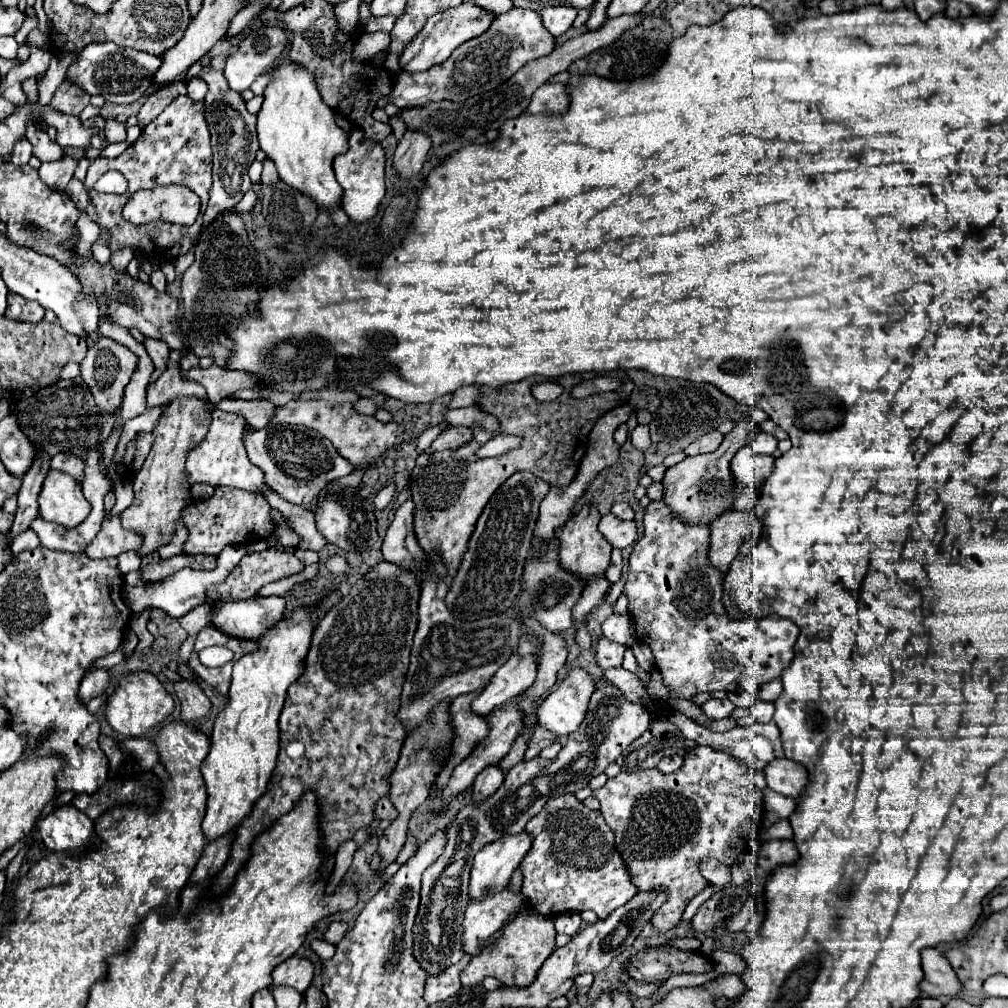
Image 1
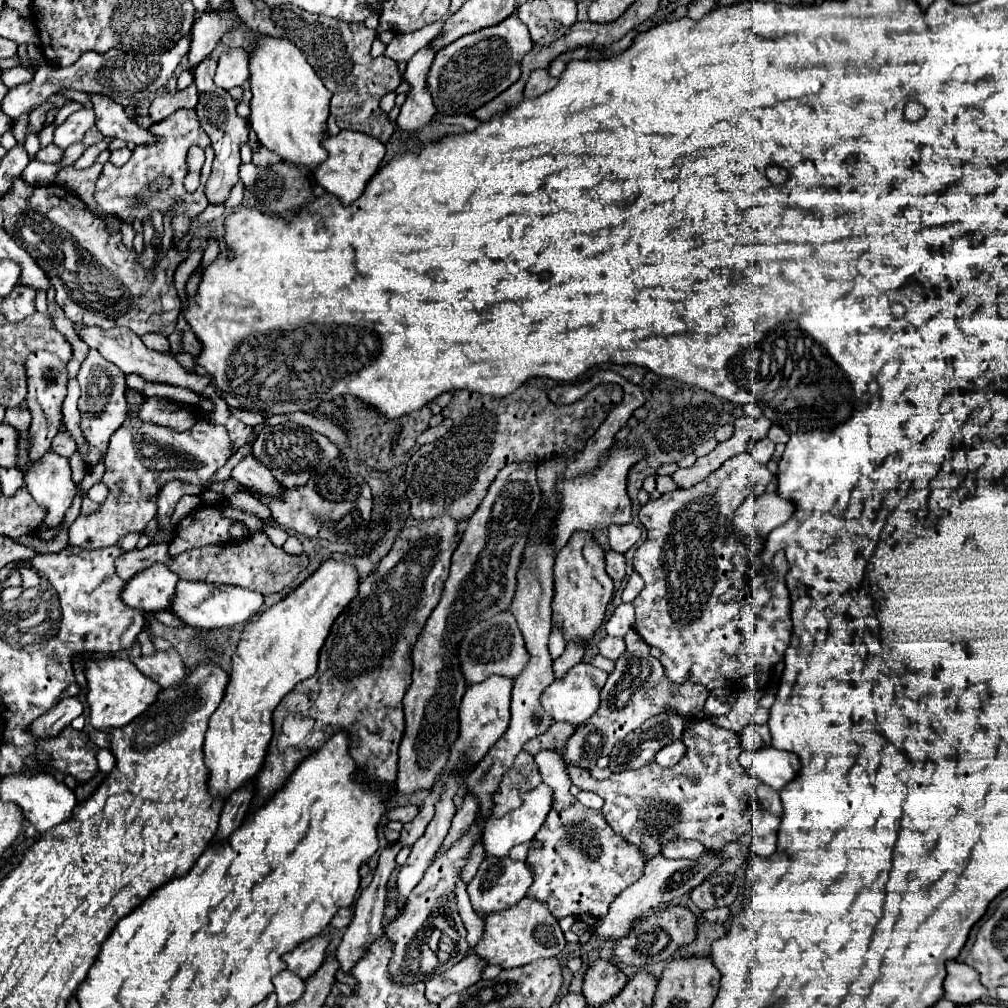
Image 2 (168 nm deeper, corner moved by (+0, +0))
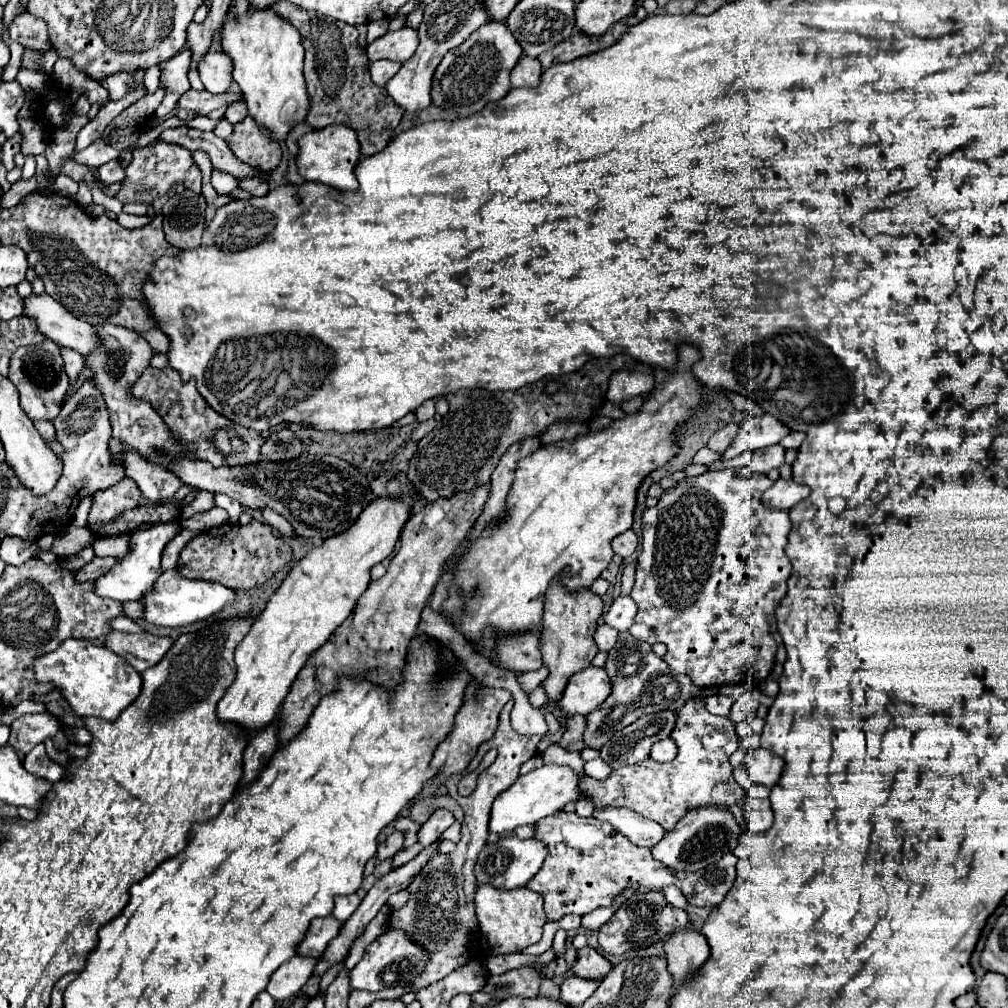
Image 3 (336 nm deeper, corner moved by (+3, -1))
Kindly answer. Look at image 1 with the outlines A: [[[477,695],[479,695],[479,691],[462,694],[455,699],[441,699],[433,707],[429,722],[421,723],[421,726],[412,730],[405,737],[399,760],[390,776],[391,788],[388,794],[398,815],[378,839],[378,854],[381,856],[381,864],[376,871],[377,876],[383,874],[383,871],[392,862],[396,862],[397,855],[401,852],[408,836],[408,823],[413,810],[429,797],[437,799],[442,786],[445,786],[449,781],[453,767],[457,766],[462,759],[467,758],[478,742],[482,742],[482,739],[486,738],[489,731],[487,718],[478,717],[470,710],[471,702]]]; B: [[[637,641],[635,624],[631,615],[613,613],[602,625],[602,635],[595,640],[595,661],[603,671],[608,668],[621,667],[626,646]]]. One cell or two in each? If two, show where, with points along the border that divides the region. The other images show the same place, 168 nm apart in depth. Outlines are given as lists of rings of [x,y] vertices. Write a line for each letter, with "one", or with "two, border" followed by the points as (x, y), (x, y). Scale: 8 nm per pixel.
A: two, border (453, 699), (449, 706), (454, 732), (453, 752), (438, 773), (431, 787), (430, 796)
B: two, border (601, 635), (613, 640), (625, 646)

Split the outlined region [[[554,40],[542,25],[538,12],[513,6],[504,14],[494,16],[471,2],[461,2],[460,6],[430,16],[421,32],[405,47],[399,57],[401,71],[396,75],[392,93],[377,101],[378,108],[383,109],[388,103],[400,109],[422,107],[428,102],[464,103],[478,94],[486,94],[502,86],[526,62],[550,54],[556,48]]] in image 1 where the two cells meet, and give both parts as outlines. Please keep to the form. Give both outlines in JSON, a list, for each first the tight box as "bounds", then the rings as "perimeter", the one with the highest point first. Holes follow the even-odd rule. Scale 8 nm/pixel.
[{"bounds":[400,2,496,73],"perimeter":[[[461,2],[460,6],[448,8],[434,16],[430,16],[421,32],[413,37],[413,40],[409,42],[409,45],[405,47],[400,55],[400,69],[406,71],[406,73],[417,73],[425,72],[425,70],[429,70],[436,64],[442,64],[446,58],[449,58],[455,48],[458,48],[467,40],[487,32],[495,18],[496,16],[493,13],[489,13],[489,11],[481,9],[471,2]]]},{"bounds":[377,6,556,109],"perimeter":[[[513,6],[513,9],[496,16],[487,32],[471,38],[471,40],[467,40],[467,42],[455,48],[449,58],[446,58],[442,64],[436,64],[429,70],[425,70],[425,72],[406,73],[406,71],[401,70],[396,75],[391,95],[377,101],[378,108],[383,109],[388,103],[394,104],[400,109],[422,107],[427,105],[428,102],[450,101],[453,103],[464,103],[478,94],[486,94],[491,90],[495,90],[498,86],[502,86],[526,62],[537,60],[537,58],[550,54],[556,48],[554,40],[549,31],[546,31],[545,26],[542,25],[538,12]]]}]

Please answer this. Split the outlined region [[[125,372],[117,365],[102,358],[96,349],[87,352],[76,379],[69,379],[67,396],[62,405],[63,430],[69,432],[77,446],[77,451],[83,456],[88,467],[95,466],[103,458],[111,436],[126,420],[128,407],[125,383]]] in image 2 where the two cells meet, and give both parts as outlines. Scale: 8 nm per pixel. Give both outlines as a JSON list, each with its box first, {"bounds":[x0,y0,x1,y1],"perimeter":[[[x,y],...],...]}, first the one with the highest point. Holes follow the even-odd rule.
[{"bounds":[76,349,128,467],"perimeter":[[[96,349],[87,352],[87,358],[83,360],[76,379],[80,386],[80,398],[78,409],[80,412],[80,426],[82,434],[88,442],[89,452],[83,456],[83,461],[88,467],[95,466],[103,458],[111,436],[114,431],[121,427],[121,423],[126,420],[128,407],[125,383],[125,372],[118,369],[117,365],[102,358],[102,354]]]},{"bounds":[62,379,89,456],"perimeter":[[[69,379],[67,386],[67,396],[62,405],[62,425],[63,430],[69,432],[73,441],[77,446],[77,451],[82,456],[88,454],[89,446],[82,434],[80,426],[80,412],[78,409],[78,401],[80,398],[80,386],[77,379]]]}]

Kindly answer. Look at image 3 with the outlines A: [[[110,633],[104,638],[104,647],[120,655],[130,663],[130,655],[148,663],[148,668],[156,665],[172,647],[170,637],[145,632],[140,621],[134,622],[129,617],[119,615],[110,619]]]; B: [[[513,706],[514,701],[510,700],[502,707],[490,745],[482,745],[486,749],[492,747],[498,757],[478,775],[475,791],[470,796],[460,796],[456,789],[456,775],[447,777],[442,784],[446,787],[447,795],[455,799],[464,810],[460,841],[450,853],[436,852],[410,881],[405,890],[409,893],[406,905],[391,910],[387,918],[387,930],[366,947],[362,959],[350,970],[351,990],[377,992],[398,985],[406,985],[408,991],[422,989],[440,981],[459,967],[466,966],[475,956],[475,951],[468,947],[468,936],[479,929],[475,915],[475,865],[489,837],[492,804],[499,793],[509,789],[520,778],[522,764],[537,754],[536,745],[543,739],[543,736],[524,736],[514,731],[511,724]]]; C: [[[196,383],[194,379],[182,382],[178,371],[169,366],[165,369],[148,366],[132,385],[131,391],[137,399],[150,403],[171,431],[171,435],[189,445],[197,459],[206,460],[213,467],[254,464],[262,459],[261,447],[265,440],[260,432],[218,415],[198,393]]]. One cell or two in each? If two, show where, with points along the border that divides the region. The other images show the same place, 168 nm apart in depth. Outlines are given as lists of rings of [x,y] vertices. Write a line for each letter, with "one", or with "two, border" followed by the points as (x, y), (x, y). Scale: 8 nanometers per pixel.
A: two, border (111, 630), (116, 629), (132, 633), (143, 631)
B: two, border (387, 930), (399, 929), (426, 954), (420, 972), (407, 985)
C: one

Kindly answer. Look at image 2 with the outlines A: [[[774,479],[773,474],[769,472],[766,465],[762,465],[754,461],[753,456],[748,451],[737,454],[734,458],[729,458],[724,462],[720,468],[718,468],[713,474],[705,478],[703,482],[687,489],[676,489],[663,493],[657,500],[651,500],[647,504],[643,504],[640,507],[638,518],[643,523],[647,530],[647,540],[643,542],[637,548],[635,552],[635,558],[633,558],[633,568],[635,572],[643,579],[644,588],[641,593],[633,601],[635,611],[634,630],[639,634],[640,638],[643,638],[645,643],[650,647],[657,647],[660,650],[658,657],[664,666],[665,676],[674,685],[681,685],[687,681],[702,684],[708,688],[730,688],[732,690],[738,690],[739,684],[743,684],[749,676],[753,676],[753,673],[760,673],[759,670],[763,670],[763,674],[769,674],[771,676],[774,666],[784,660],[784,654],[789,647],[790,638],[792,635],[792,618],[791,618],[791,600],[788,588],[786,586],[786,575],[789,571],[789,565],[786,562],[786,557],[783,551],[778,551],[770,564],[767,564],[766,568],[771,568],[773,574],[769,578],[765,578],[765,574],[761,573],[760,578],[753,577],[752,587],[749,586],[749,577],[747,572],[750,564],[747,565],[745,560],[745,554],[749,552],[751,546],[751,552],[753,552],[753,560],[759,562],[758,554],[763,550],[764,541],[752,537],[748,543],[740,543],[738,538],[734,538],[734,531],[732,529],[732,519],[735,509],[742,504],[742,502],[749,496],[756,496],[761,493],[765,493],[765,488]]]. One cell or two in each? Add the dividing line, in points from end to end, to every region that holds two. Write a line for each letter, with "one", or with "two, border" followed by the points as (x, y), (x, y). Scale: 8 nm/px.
A: one

